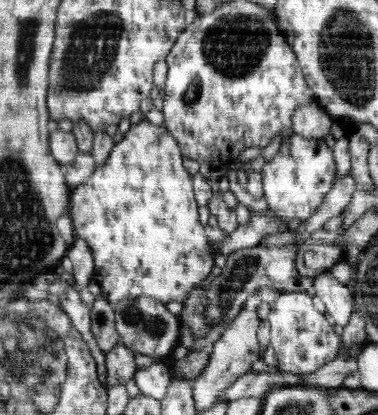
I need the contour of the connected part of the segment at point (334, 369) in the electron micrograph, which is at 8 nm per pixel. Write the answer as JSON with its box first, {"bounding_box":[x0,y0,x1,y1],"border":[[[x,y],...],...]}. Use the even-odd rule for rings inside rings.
{"bounding_box":[302,356,357,389],"border":[[[355,356],[346,359],[335,357],[333,360],[318,368],[312,374],[303,375],[302,386],[321,387],[325,389],[335,389],[343,387],[343,380],[355,372],[357,359]]]}

